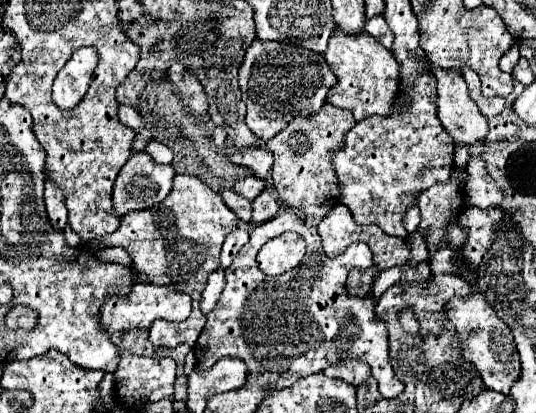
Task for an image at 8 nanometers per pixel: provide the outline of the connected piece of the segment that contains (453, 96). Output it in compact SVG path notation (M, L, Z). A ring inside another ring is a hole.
M427 61L427 71L437 79L437 115L441 119L441 125L455 139L455 143L471 145L475 141L483 141L487 131L489 131L487 119L481 115L477 103L473 103L473 99L469 97L469 87L467 87L463 75L457 73L455 69L437 71L437 67L431 61Z

